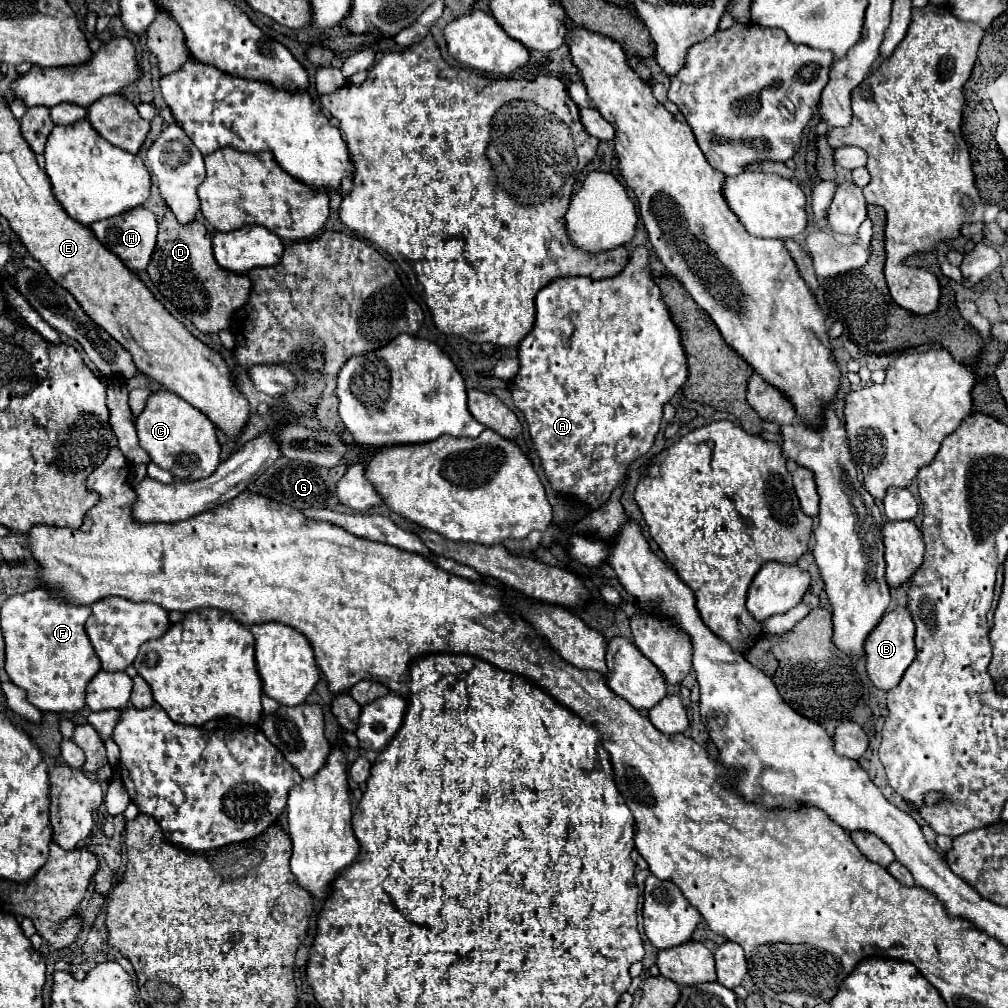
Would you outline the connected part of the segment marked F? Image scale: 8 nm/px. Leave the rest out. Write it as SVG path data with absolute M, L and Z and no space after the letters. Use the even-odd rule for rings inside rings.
M48 588L16 594L2 604L6 672L44 712L78 712L86 706L86 686L100 672L100 660L84 632L90 606L72 604Z

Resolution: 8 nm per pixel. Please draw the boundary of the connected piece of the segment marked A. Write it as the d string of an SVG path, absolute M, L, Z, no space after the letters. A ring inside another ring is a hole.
M638 246L632 252L630 264L614 278L604 278L604 280L592 280L592 278L560 278L546 288L542 288L536 296L536 322L532 332L520 342L518 350L518 360L520 360L520 370L518 374L508 382L508 392L512 394L512 400L516 408L524 414L524 420L528 424L528 432L532 438L532 444L536 448L536 454L540 458L542 470L556 494L566 496L572 502L578 502L586 506L590 512L600 508L612 494L614 488L618 488L624 478L628 466L646 454L650 446L654 444L654 438L658 434L660 422L662 422L662 406L678 392L678 388L686 382L686 356L684 348L680 344L680 332L676 332L676 324L672 324L672 318L668 316L668 308L660 300L660 292L652 280L652 274L648 270L648 252L646 248Z

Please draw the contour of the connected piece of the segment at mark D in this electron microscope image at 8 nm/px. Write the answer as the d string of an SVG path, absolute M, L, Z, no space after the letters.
M166 210L162 222L158 224L158 240L146 272L160 294L206 334L216 334L228 328L230 314L244 306L252 288L246 274L228 272L216 264L212 254L212 234L206 224L194 220L182 226L170 210Z

